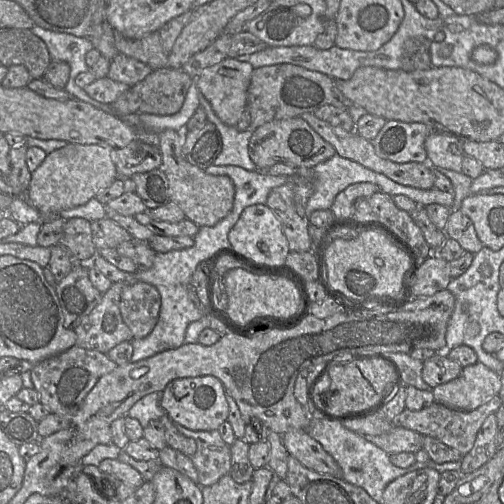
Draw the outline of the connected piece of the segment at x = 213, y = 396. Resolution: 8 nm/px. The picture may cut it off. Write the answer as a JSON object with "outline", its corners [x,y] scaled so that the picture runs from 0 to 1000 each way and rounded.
{"outline":[[[419,744],[355,750],[339,756],[317,782],[317,806],[347,839],[381,855],[421,855],[450,833],[454,806],[440,758]]]}

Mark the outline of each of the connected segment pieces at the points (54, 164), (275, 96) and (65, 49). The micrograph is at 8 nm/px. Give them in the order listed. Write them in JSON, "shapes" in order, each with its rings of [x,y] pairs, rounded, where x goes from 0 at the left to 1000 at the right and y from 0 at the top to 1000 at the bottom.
{"shapes":[[[[135,284],[129,292],[93,306],[89,317],[62,343],[62,357],[52,377],[52,399],[71,413],[85,433],[107,431],[121,417],[169,405],[232,355],[230,329],[220,313],[224,296],[192,286]]],[[[550,127],[504,135],[490,183],[490,220],[496,228],[496,252],[490,258],[502,260],[506,254],[544,238],[581,234],[601,224],[621,224],[627,216],[643,208],[688,216],[702,230],[726,224],[685,192],[671,177],[665,157],[651,149],[583,127]]],[[[71,50],[62,62],[91,85],[105,123],[133,123],[139,129],[139,153],[127,179],[149,194],[200,216],[200,202],[183,196],[165,175],[149,167],[155,147],[181,139],[169,123],[169,109],[187,97],[183,83],[169,73],[109,63]]]]}

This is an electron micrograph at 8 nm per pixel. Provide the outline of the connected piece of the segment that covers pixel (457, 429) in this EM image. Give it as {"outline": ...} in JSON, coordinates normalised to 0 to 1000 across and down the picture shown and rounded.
{"outline":[[[980,786],[946,812],[929,817],[895,812],[861,796],[853,806],[829,815],[802,812],[784,835],[776,837],[780,843],[798,845],[839,865],[865,869],[883,883],[911,895],[917,903],[923,903],[938,889],[946,861],[964,829],[972,821],[984,819],[994,806],[996,796],[990,786]]]}

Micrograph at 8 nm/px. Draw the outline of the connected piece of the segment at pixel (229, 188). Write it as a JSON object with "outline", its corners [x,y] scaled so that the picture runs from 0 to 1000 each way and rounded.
{"outline":[[[329,256],[315,264],[315,296],[321,323],[315,335],[331,351],[337,395],[353,405],[367,433],[395,450],[423,448],[446,433],[462,413],[466,369],[448,347],[421,347],[403,335],[379,327],[363,310],[361,294],[367,284],[367,258]]]}

